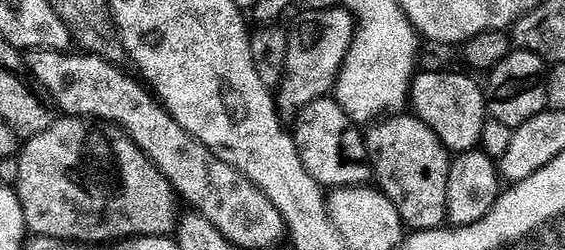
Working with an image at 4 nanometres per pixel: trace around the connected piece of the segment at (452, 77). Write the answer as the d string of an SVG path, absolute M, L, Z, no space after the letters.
M430 70L420 71L412 78L410 105L413 105L415 116L427 123L438 135L438 139L449 154L465 153L477 148L482 139L484 124L490 119L490 101L486 89L467 72Z

